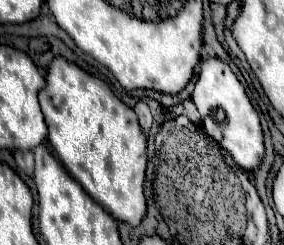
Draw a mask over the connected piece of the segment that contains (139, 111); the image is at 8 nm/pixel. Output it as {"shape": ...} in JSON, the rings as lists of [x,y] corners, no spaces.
{"shape":[[[138,102],[138,104],[134,106],[134,112],[136,112],[136,116],[138,116],[138,122],[140,122],[144,134],[146,134],[146,132],[150,130],[150,126],[152,126],[152,114],[150,114],[150,108],[148,108],[144,102]]]}

